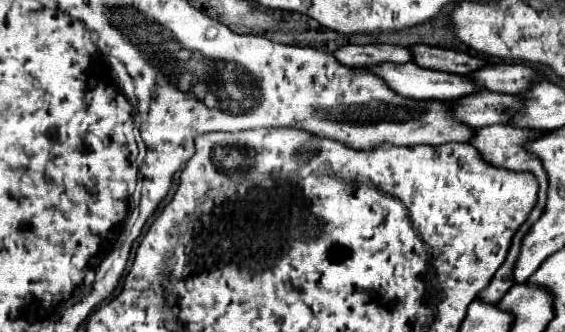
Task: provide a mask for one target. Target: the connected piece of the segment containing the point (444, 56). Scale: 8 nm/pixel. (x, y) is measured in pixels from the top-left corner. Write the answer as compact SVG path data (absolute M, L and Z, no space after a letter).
M411 45L409 51L411 51L415 65L425 67L425 69L433 69L433 71L467 75L467 73L487 65L487 61L483 61L479 57L471 57L461 51L441 49L441 47L431 47L431 45Z

